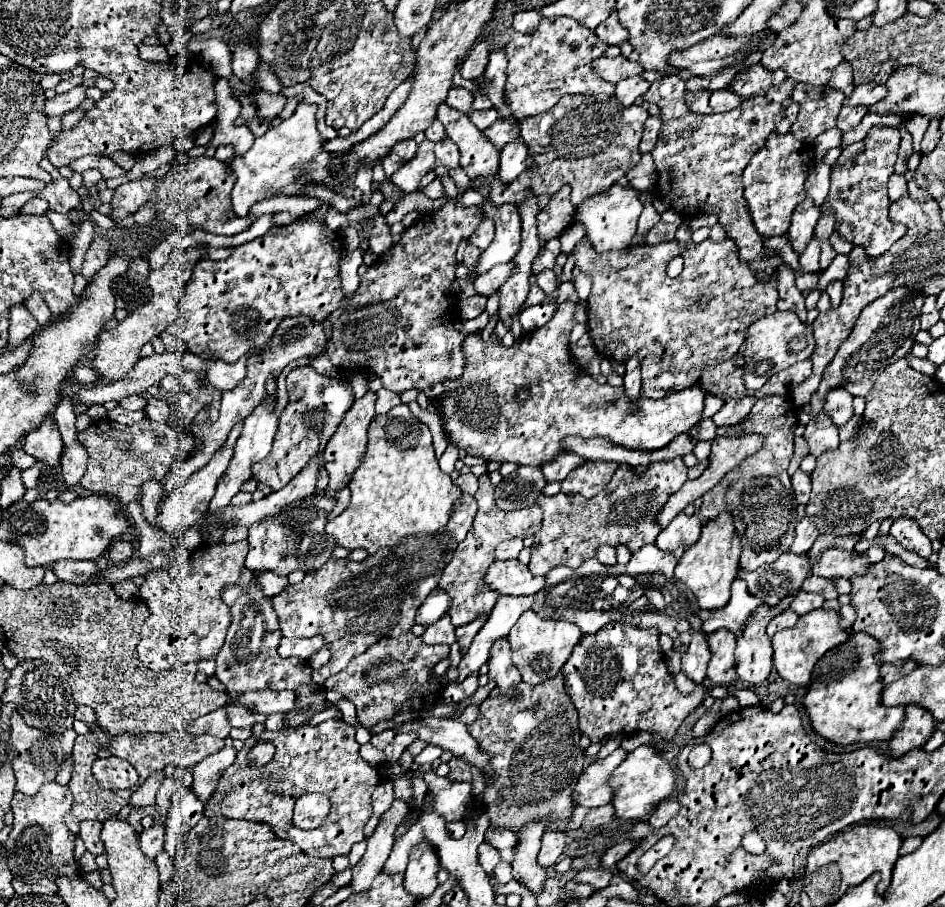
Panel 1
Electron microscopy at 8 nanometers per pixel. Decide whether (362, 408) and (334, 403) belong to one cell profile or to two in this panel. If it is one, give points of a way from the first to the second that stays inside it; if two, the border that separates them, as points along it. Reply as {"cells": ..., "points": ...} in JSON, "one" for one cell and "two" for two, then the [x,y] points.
{"cells":"two","points":[[323,453],[323,449],[328,445],[330,438],[332,438],[338,426],[342,423],[343,417],[357,400],[357,397]]}

